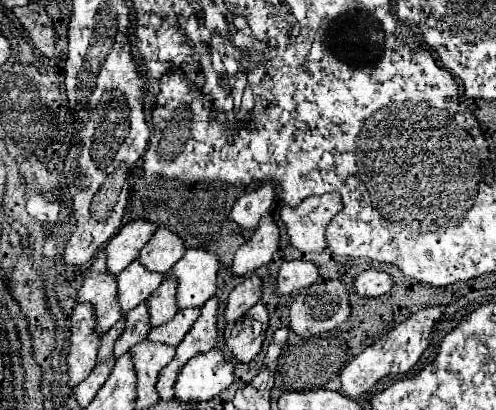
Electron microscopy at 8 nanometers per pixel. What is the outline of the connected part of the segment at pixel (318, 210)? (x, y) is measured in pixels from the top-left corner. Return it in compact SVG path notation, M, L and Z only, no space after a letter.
M339 193L307 197L295 209L281 207L279 217L287 229L287 241L301 253L325 249L325 227L343 209Z

